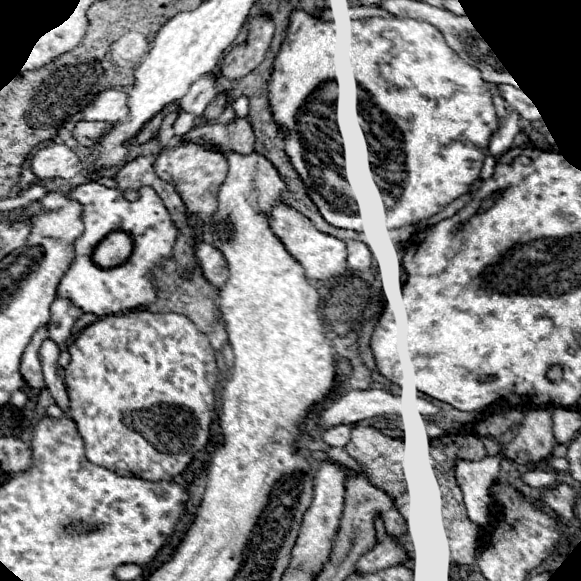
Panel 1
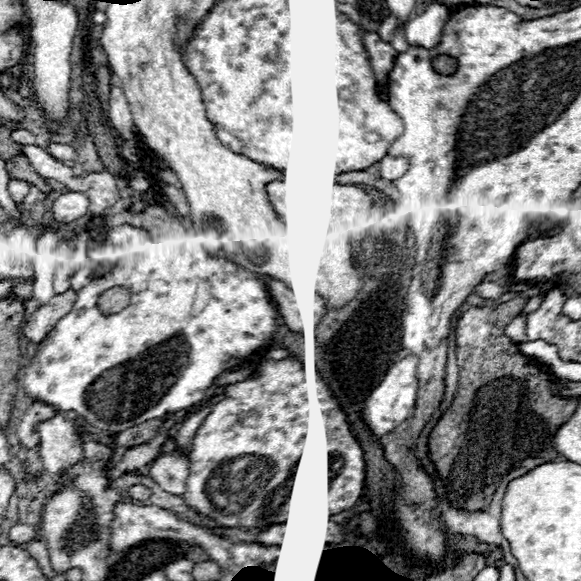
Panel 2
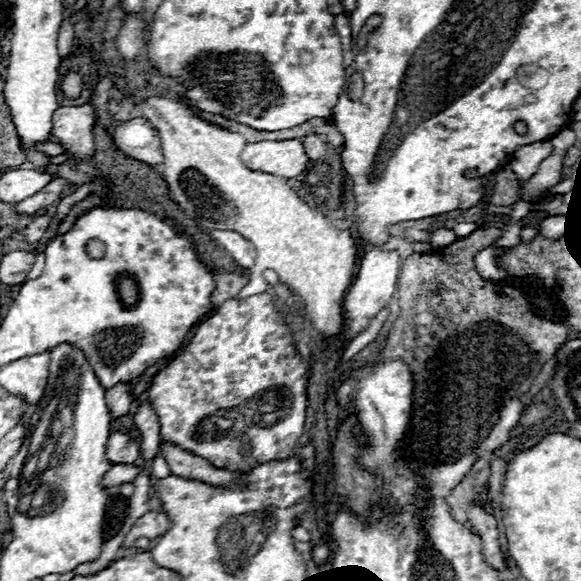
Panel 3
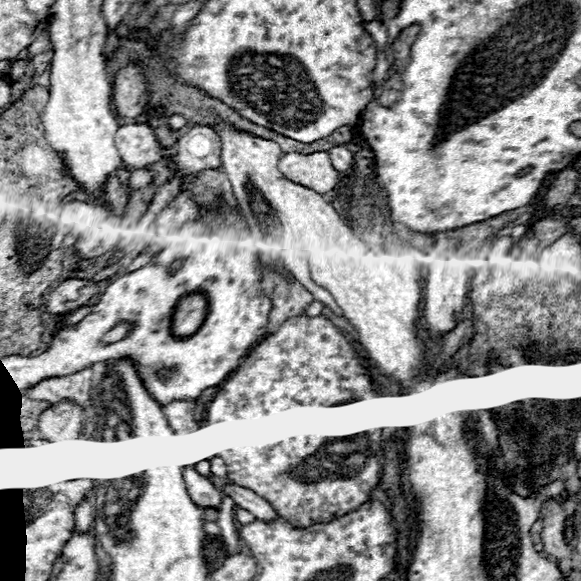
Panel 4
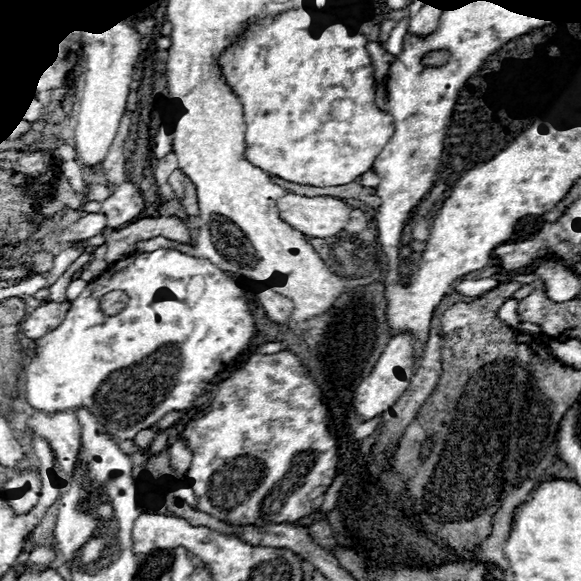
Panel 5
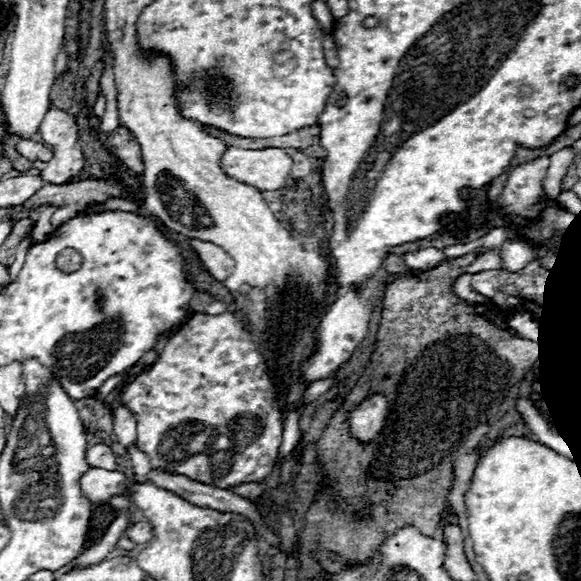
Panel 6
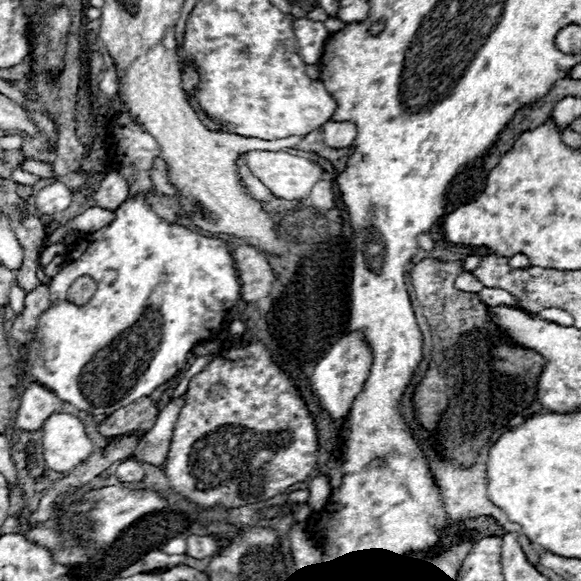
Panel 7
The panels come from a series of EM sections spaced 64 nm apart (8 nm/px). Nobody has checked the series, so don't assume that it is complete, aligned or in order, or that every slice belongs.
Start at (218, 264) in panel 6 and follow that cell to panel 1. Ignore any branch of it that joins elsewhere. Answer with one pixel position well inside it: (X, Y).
(214, 268)

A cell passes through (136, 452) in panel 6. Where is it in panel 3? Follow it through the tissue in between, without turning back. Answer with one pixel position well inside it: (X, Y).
(160, 468)

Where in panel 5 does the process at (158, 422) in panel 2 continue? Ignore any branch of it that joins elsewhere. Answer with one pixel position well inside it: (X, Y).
(143, 440)

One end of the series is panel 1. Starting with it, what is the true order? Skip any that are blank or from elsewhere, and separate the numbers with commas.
1, 4, 3, 6, 5, 2, 7

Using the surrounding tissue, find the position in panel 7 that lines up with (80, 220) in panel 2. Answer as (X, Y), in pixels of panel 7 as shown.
(60, 213)

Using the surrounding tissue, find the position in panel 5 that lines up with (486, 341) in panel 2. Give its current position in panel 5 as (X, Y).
(473, 326)

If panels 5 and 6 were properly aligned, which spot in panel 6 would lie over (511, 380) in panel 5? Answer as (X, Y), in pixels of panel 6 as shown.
(462, 351)

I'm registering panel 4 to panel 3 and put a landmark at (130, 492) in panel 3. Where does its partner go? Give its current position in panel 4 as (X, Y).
(220, 536)

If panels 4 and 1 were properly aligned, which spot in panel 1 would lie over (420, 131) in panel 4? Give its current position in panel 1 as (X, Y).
(449, 280)

